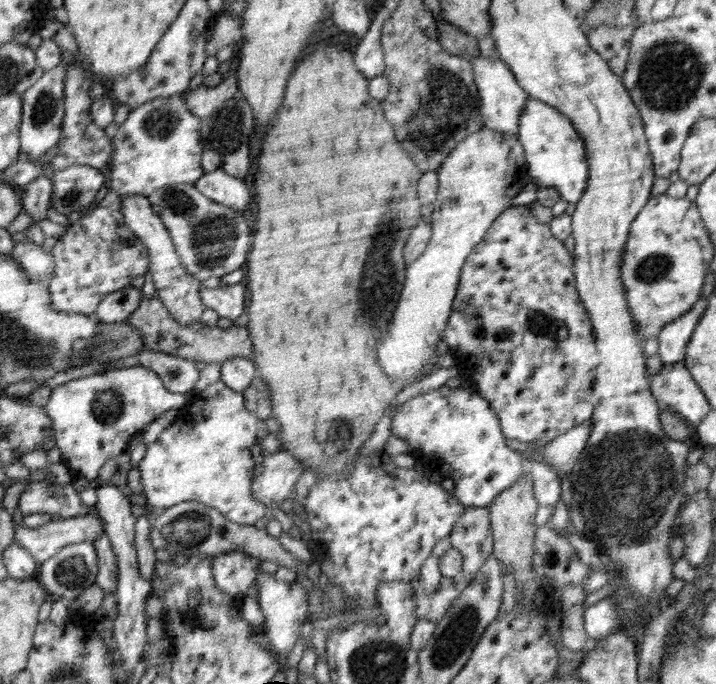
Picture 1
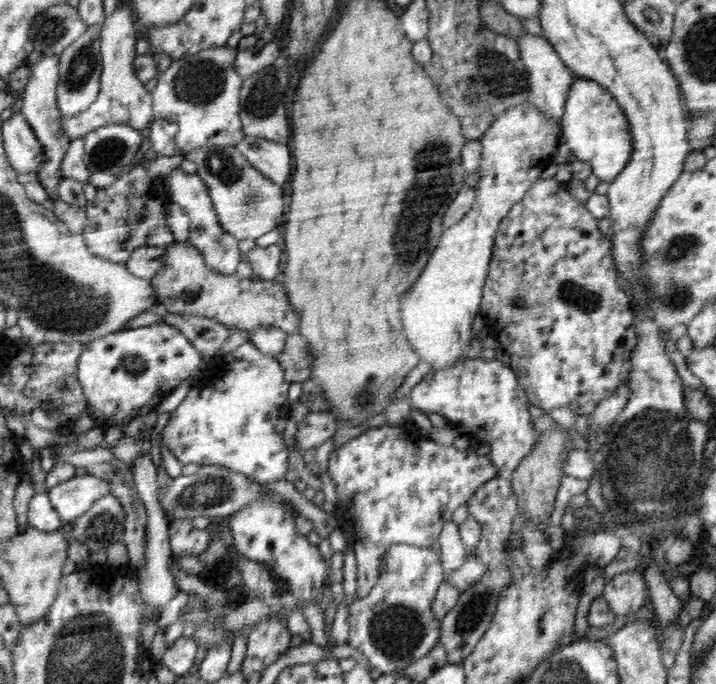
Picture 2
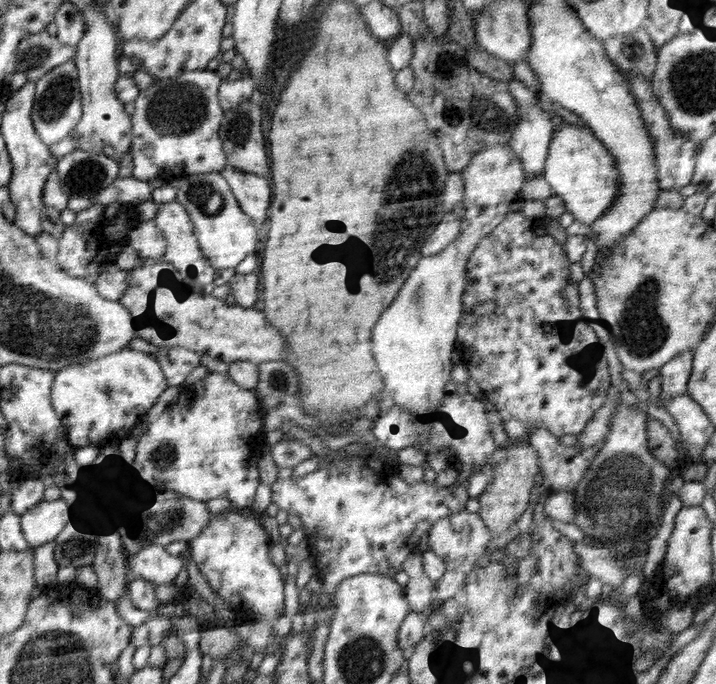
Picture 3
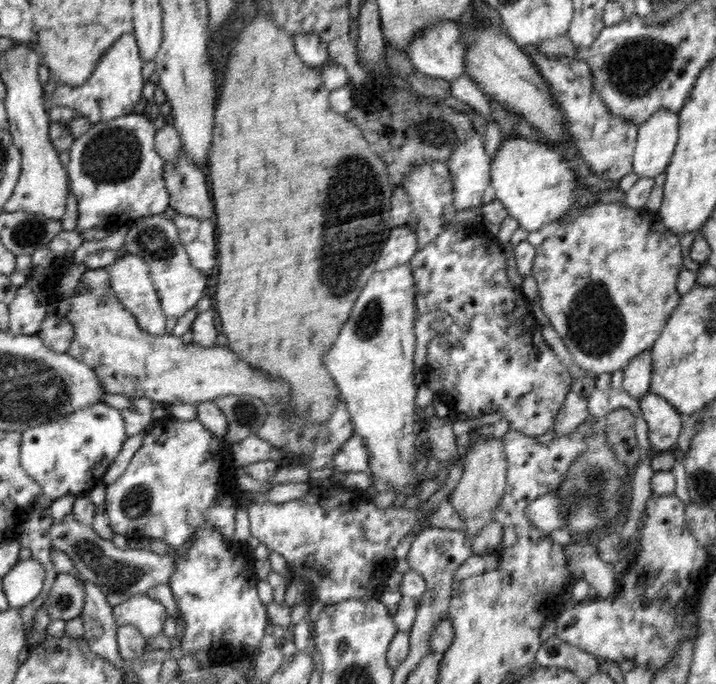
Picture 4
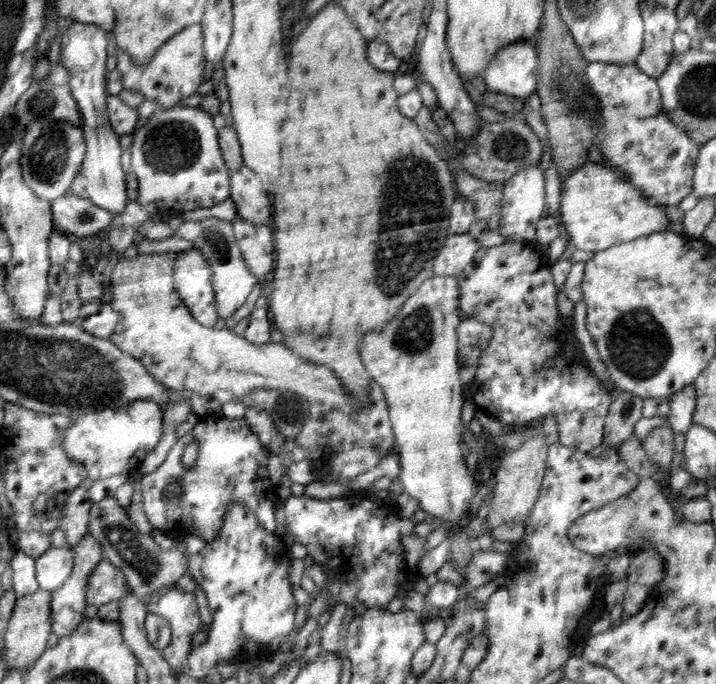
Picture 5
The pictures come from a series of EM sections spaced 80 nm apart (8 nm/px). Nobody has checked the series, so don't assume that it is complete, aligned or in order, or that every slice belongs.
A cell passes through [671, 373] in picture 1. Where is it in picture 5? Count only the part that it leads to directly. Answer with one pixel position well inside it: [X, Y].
[702, 448]

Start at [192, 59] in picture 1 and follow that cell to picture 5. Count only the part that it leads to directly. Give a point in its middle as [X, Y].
[176, 73]

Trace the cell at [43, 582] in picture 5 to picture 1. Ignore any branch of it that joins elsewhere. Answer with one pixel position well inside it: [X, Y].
[43, 543]

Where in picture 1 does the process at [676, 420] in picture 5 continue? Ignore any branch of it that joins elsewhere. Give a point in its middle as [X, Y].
[674, 338]

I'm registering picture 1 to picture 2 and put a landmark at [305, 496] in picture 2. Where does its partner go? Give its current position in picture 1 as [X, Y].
[280, 534]

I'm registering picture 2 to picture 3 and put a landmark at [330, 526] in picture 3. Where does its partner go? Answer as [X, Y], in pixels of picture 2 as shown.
[361, 497]

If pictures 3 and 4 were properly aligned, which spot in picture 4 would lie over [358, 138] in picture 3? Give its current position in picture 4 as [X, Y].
[296, 165]

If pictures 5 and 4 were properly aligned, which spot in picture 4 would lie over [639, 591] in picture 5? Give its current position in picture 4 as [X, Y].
[607, 568]

